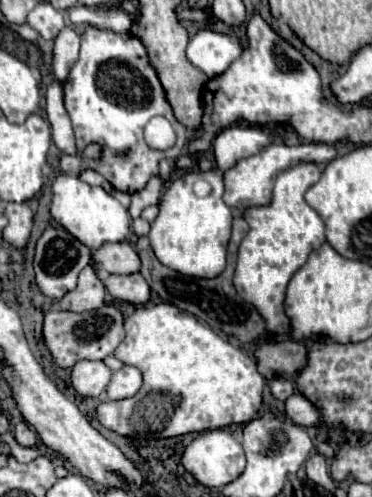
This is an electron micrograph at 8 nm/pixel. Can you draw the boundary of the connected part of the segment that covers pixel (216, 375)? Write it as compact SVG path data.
M160 301L136 308L124 321L126 339L116 347L114 357L122 363L134 365L142 373L142 387L134 397L122 401L104 401L96 409L102 427L132 439L168 439L206 429L222 429L226 425L242 425L256 419L262 405L264 377L258 373L250 355L242 353L230 341L222 339L212 328L206 327L196 316L176 309L172 303Z

